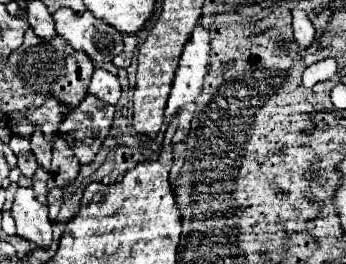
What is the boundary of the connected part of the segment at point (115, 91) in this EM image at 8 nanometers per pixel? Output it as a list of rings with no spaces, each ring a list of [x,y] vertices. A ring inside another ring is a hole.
[[[97,69],[93,73],[91,85],[89,85],[89,93],[95,95],[97,99],[109,103],[109,105],[117,105],[117,101],[121,97],[121,85],[119,85],[117,75],[111,75],[109,71]]]

